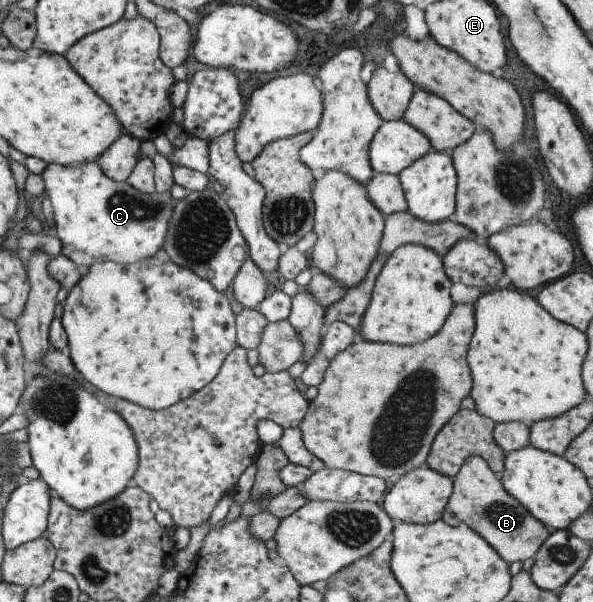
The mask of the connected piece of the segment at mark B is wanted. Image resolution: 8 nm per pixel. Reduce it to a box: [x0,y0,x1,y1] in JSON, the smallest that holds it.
[440,456,551,564]

